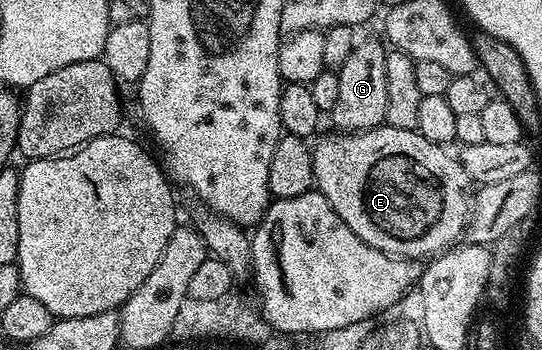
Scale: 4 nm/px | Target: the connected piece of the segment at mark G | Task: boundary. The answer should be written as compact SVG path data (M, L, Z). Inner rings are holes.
M359 40L352 55L348 55L344 67L336 71L340 79L340 92L336 98L336 107L328 110L329 120L330 117L334 120L335 130L344 133L362 133L385 122L388 111L388 74L384 63L388 49L381 40L379 41Z

